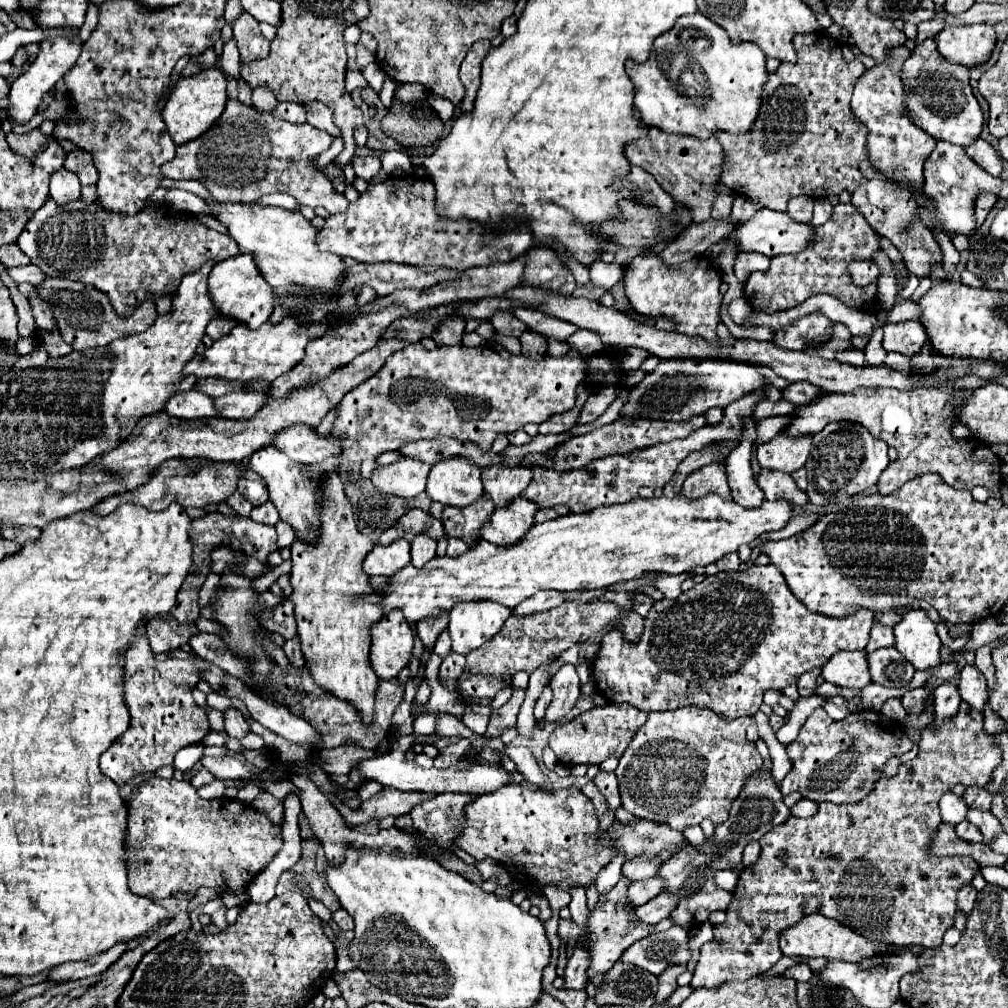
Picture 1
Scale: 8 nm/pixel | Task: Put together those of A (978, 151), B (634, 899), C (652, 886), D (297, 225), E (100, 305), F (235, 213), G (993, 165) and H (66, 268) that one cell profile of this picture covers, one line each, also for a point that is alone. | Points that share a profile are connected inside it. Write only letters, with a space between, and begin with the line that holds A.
A G
B C
D F
E
H

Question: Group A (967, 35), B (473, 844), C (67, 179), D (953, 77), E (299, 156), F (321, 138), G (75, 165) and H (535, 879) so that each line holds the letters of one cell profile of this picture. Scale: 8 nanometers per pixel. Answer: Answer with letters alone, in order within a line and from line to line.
A
B H
C
D
E F
G

